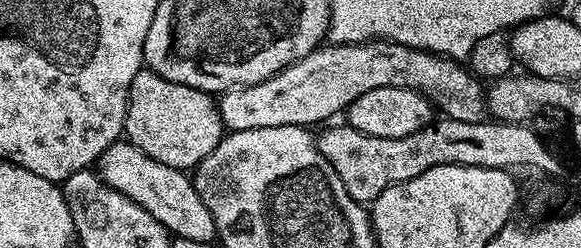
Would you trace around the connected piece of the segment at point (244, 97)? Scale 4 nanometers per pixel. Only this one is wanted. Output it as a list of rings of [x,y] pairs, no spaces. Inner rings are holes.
[[[385,40],[323,44],[308,56],[292,63],[288,68],[276,72],[268,80],[225,91],[217,99],[216,105],[223,127],[227,131],[276,128],[277,126],[314,128],[317,122],[329,123],[333,119],[330,118],[333,114],[341,115],[346,107],[350,106],[352,100],[356,100],[356,96],[372,88],[388,88],[389,86],[408,88],[418,94],[426,95],[445,117],[452,120],[481,122],[488,114],[483,83],[475,78],[465,65],[459,64],[453,58],[444,58],[441,54],[429,54],[426,50],[417,50],[411,46],[402,46],[398,42]]]

